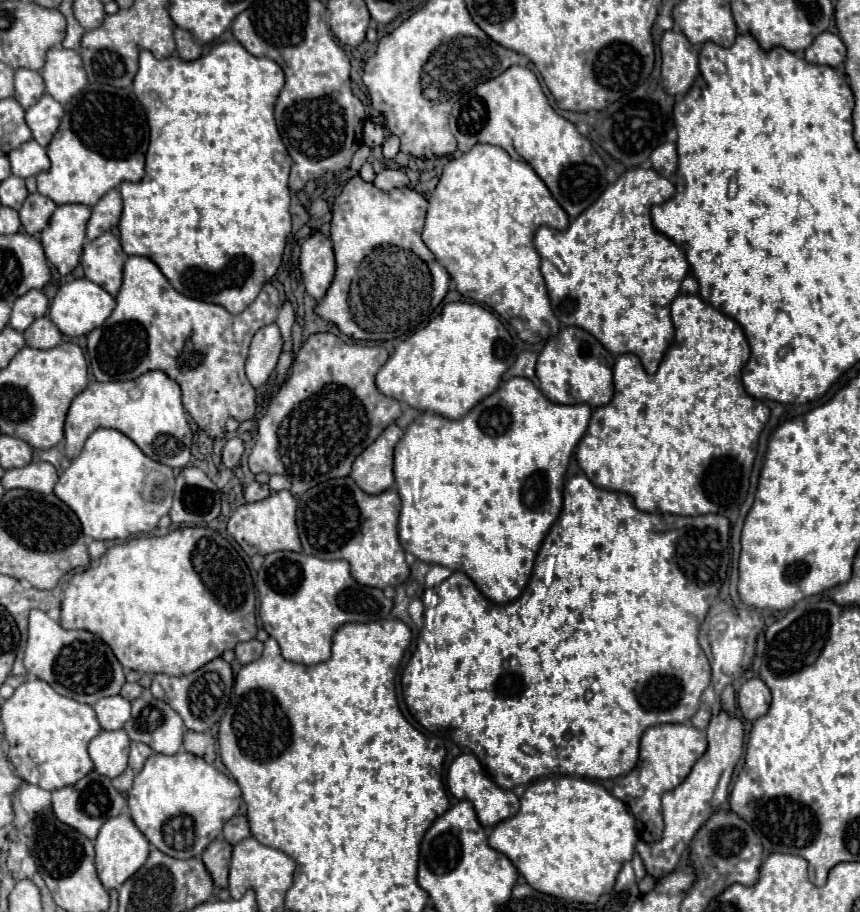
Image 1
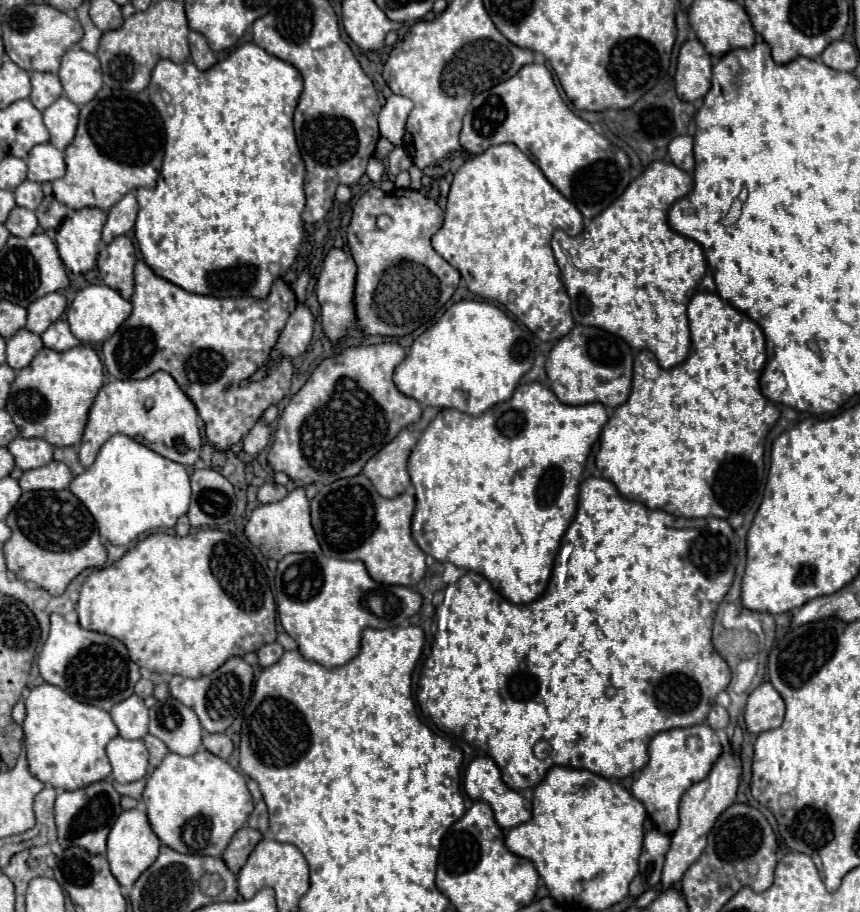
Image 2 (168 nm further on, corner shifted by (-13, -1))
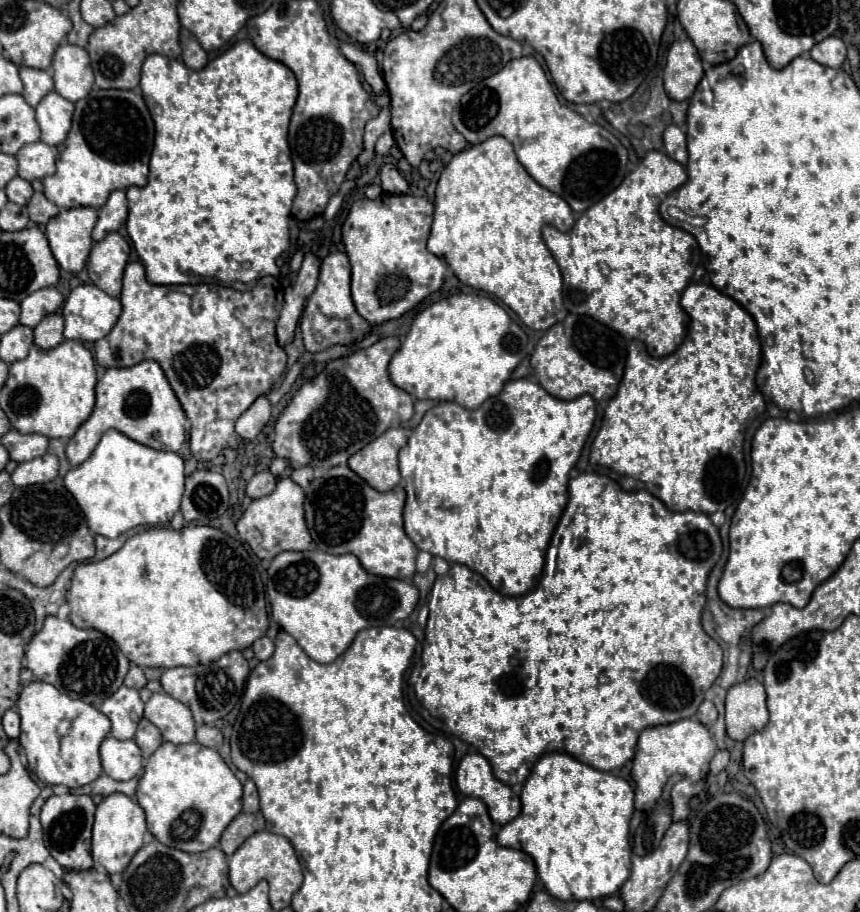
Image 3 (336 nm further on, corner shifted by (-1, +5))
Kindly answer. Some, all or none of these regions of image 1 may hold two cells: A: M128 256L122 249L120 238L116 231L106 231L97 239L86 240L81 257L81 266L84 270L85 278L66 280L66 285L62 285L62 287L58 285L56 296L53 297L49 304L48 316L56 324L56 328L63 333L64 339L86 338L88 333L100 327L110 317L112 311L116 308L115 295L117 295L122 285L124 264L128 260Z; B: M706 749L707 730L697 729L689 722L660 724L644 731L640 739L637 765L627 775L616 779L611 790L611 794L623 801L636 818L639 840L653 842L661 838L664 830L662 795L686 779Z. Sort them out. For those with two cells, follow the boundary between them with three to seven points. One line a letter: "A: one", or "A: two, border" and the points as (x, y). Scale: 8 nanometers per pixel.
A: two, border (85, 278), (99, 284), (114, 297)
B: one

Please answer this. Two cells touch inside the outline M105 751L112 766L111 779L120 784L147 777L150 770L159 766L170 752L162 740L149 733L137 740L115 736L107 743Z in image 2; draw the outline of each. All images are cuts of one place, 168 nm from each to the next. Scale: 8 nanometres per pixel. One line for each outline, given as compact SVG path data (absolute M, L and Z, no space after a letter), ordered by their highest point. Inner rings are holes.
M148 733L142 740L147 747L147 751L149 752L149 770L152 770L161 764L165 758L165 755L167 755L170 750L167 749L167 746L165 746L162 740L159 740L159 738L156 738L152 734Z
M112 738L105 747L112 766L112 781L120 784L142 780L149 774L149 752L142 739Z

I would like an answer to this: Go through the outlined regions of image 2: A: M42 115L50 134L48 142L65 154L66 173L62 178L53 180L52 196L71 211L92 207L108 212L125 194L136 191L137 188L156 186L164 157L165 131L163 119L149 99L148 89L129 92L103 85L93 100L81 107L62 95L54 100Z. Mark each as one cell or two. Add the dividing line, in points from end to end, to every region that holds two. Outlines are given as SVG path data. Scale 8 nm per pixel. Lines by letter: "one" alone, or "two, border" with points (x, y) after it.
A: two, border (79, 107), (74, 135), (64, 150)

